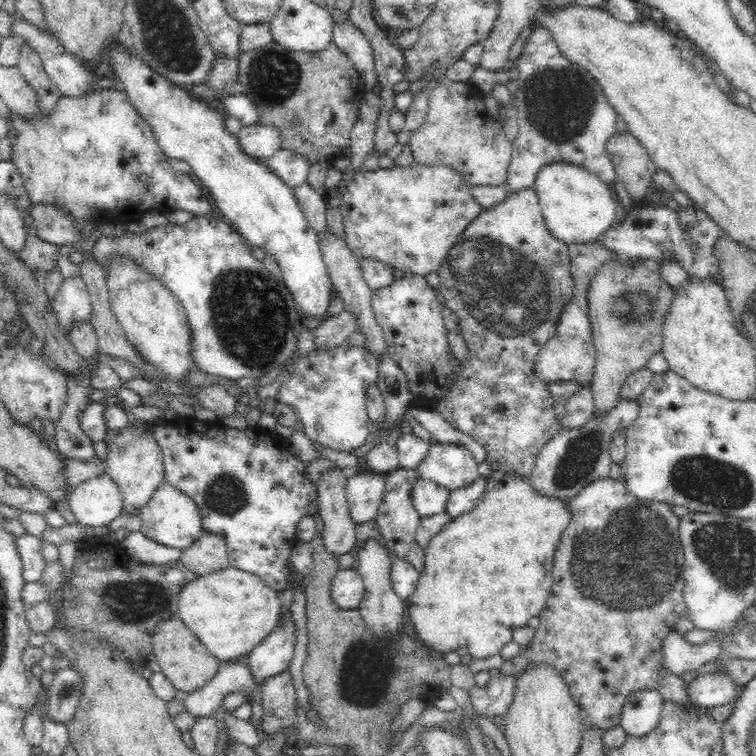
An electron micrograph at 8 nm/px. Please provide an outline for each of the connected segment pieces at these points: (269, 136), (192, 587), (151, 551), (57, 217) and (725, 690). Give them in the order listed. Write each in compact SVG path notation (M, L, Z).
M256 123L250 126L242 126L235 134L241 150L250 158L263 162L280 148L280 133L272 125Z
M232 565L187 582L181 587L177 604L178 617L219 661L231 661L243 654L249 654L278 625L282 608L279 591L266 586L260 577Z
M131 532L126 540L121 542L128 556L138 563L146 565L166 565L174 563L181 558L182 550L172 549L170 546L162 546L153 542L142 532Z
M33 204L29 209L40 240L59 247L77 245L81 239L81 234L75 230L74 216L64 215L53 204Z
M715 671L705 676L699 675L685 689L695 706L714 708L730 702L736 695L740 696L742 687L721 672Z

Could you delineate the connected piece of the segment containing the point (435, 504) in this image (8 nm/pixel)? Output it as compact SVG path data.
M421 479L412 487L410 497L412 497L412 505L420 516L432 516L446 510L449 492L448 489L437 486L434 482Z

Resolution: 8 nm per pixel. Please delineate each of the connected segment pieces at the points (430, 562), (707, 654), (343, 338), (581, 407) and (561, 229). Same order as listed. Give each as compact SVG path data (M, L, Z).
M500 470L494 471L492 478L487 481L483 496L478 499L474 508L455 519L451 518L441 532L438 532L430 540L430 544L425 550L424 566L419 572L416 590L414 590L411 597L407 598L408 614L412 624L414 624L416 634L418 634L417 639L432 653L443 655L463 646L467 647L468 650L468 646L472 642L478 642L494 626L510 627L510 630L513 631L513 628L526 626L532 616L539 616L540 611L545 607L553 585L553 558L556 550L558 550L560 538L571 519L571 511L567 509L565 504L566 500L564 499L542 496L535 488L532 488L529 479L520 478Z
M676 630L667 634L663 642L664 666L675 676L697 670L702 664L722 656L721 641L714 635L702 644L689 643Z
M344 311L328 317L321 325L315 328L315 348L342 347L346 344L348 336L356 332L354 317Z
M580 384L579 388L567 398L566 413L561 422L564 429L576 429L591 420L594 412L594 396L590 384Z
M551 162L540 168L533 183L545 225L556 240L566 245L589 243L612 226L617 204L610 187L582 166L571 162Z

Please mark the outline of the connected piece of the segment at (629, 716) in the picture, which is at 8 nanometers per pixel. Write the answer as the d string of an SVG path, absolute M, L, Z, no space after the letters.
M655 690L630 693L620 713L620 725L628 735L648 734L658 724L663 702Z

